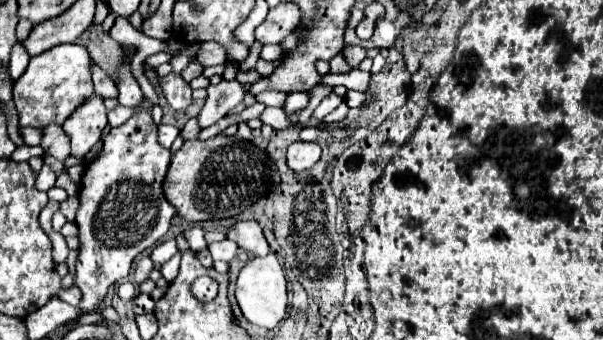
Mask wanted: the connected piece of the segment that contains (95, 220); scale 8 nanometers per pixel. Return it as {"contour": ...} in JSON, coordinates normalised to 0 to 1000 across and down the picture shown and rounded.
{"contour":[[[204,141],[202,147],[207,156],[206,174],[191,218],[191,253],[197,265],[194,288],[197,288],[201,312],[221,312],[221,318],[227,318],[227,329],[207,365],[181,382],[177,406],[171,406],[167,453],[141,488],[141,506],[134,524],[134,547],[131,547],[131,594],[134,600],[131,600],[131,618],[124,635],[124,659],[131,671],[131,712],[134,712],[131,753],[124,771],[124,835],[138,865],[138,876],[131,888],[134,924],[148,924],[164,906],[167,882],[174,882],[174,871],[177,871],[181,841],[187,841],[197,818],[207,818],[214,806],[217,771],[231,741],[257,724],[277,688],[284,641],[290,635],[290,612],[274,588],[270,553],[267,553],[277,494],[280,494],[284,447],[260,418],[260,365],[254,359],[250,329],[234,312],[237,271],[217,209],[217,159],[212,159],[221,156],[222,147],[221,141]]]}

